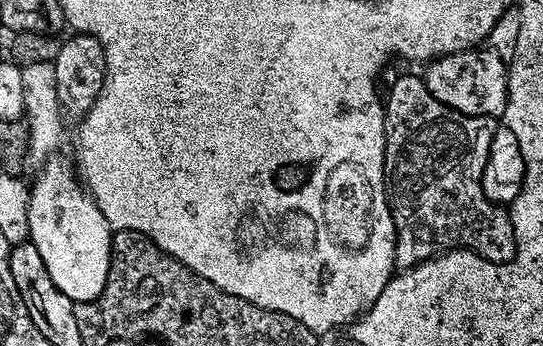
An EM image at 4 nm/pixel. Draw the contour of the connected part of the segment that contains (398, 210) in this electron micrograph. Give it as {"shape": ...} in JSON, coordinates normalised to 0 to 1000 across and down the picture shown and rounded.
{"shape":[[[738,223],[716,257],[716,280],[707,283],[709,309],[709,543],[716,561],[716,607],[727,645],[727,769],[733,780],[744,783],[761,777],[772,760],[792,754],[810,731],[823,731],[831,720],[866,720],[869,731],[878,731],[886,743],[895,743],[901,754],[917,760],[936,760],[952,737],[952,694],[945,647],[937,630],[937,604],[924,598],[908,581],[901,581],[891,561],[886,520],[891,506],[891,486],[897,483],[899,442],[904,436],[904,408],[912,376],[912,350],[904,338],[869,338],[853,332],[801,286],[794,263],[786,263],[781,231],[768,223]]]}

